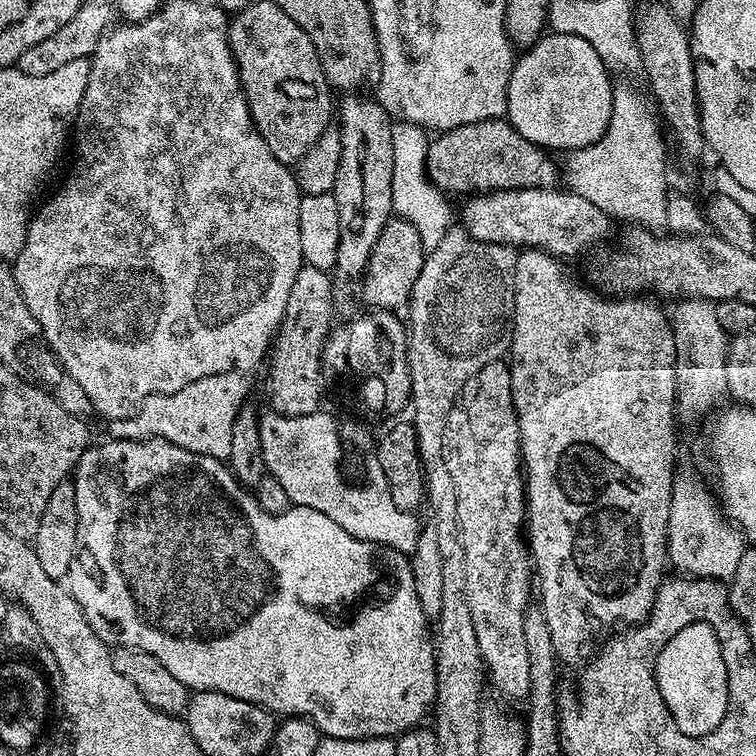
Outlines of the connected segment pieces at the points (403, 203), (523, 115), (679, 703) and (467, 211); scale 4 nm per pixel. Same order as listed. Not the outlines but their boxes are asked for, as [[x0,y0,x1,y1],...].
[[392,122,453,250],[506,31,614,154],[656,623,728,736],[462,187,614,258]]

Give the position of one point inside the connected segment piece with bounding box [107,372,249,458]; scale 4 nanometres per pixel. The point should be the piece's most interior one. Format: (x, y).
(198, 418)

